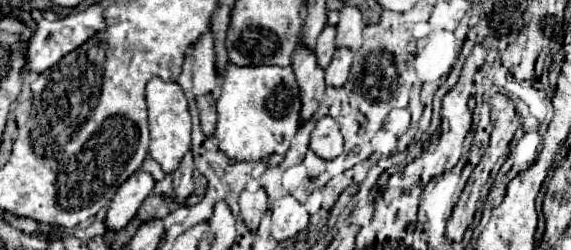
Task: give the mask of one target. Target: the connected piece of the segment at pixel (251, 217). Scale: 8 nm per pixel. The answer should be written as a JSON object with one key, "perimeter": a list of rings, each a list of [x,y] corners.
{"perimeter":[[[259,186],[245,188],[239,196],[239,216],[245,222],[245,226],[255,234],[259,228],[261,216],[267,212],[267,194]]]}

